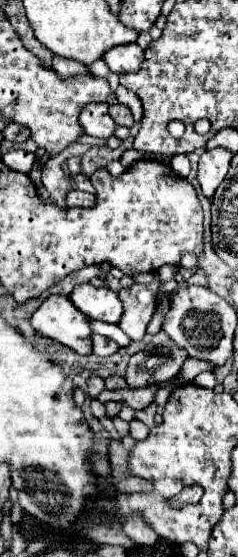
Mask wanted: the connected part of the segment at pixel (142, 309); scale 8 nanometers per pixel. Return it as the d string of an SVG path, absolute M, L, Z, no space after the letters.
M133 283L127 289L119 291L119 297L123 301L123 317L119 321L119 327L133 339L141 341L147 329L147 323L151 321L155 309L157 309L157 291L149 285Z

